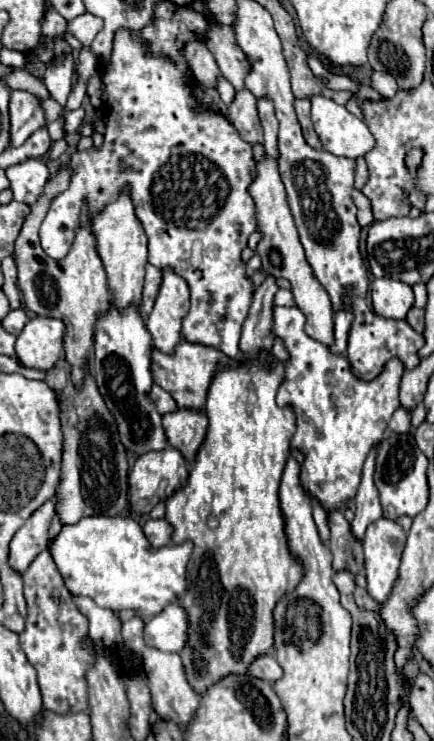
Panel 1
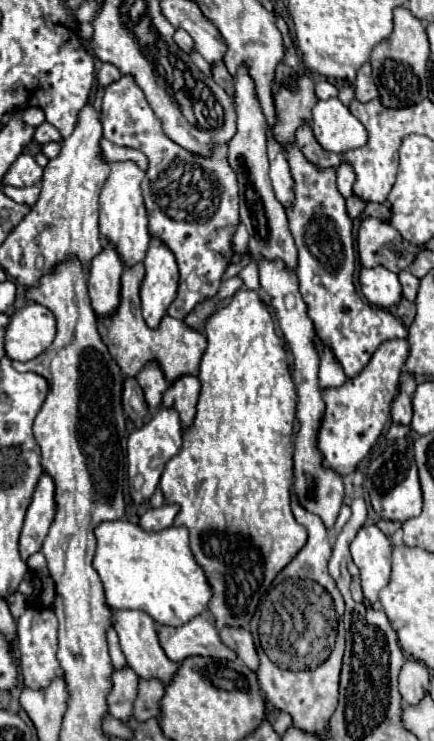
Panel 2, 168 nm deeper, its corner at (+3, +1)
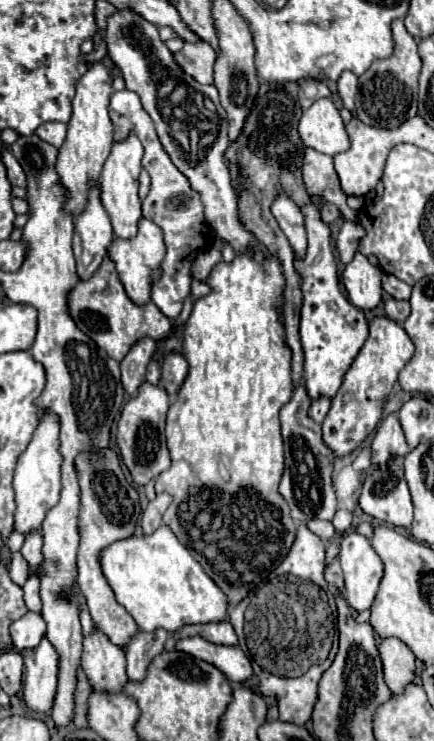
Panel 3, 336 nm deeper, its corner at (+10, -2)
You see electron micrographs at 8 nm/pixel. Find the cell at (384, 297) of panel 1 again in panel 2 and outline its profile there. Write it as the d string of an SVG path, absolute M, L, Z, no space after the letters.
M383 265L371 267L371 269L361 269L359 271L359 285L361 293L371 305L389 309L391 305L397 305L403 297L401 293L401 283L395 273L385 269Z

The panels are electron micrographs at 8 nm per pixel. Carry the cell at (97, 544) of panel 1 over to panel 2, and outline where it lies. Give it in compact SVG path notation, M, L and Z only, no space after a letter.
M105 521L95 529L95 537L97 537L97 553L93 559L93 567L103 581L105 599L109 607L137 609L153 617L159 625L171 625L171 627L185 625L193 617L207 611L213 591L211 585L207 583L201 565L197 565L189 549L189 531L183 525L181 527L171 525L163 531L147 533L139 525L133 525L129 521Z

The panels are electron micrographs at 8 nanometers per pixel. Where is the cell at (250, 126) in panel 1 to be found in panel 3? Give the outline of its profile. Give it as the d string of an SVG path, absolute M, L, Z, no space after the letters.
M184 42L184 48L180 54L174 54L176 62L184 68L186 74L190 74L200 84L214 84L214 60L216 52L210 44L198 42L188 44Z

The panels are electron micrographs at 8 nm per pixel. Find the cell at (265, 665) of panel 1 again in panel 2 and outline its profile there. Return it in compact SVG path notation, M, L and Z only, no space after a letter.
M225 625L223 629L219 629L219 635L221 635L221 641L225 645L229 645L237 657L249 667L249 669L257 669L259 661L257 661L257 651L255 651L255 643L253 643L253 637L249 633L249 629L245 627L229 627Z

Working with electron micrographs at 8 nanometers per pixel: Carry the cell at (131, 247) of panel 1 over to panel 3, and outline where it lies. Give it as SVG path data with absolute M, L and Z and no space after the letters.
M130 136L124 142L114 142L112 152L98 178L100 188L102 188L102 206L104 206L106 214L110 216L114 234L124 240L128 240L130 236L134 236L134 232L138 232L138 220L142 218L140 196L138 196L138 174L142 170L142 164L140 164L142 152L144 152L144 148L136 136Z

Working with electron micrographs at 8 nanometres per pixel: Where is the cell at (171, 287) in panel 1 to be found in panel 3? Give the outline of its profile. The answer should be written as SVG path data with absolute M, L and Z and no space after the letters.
M142 218L138 224L138 234L130 240L122 240L122 238L114 238L112 246L110 246L110 258L116 262L116 270L120 274L120 280L126 288L126 294L130 296L130 300L138 306L150 302L150 284L154 284L154 280L158 280L158 264L162 264L166 256L166 246L164 246L164 236L162 230Z

